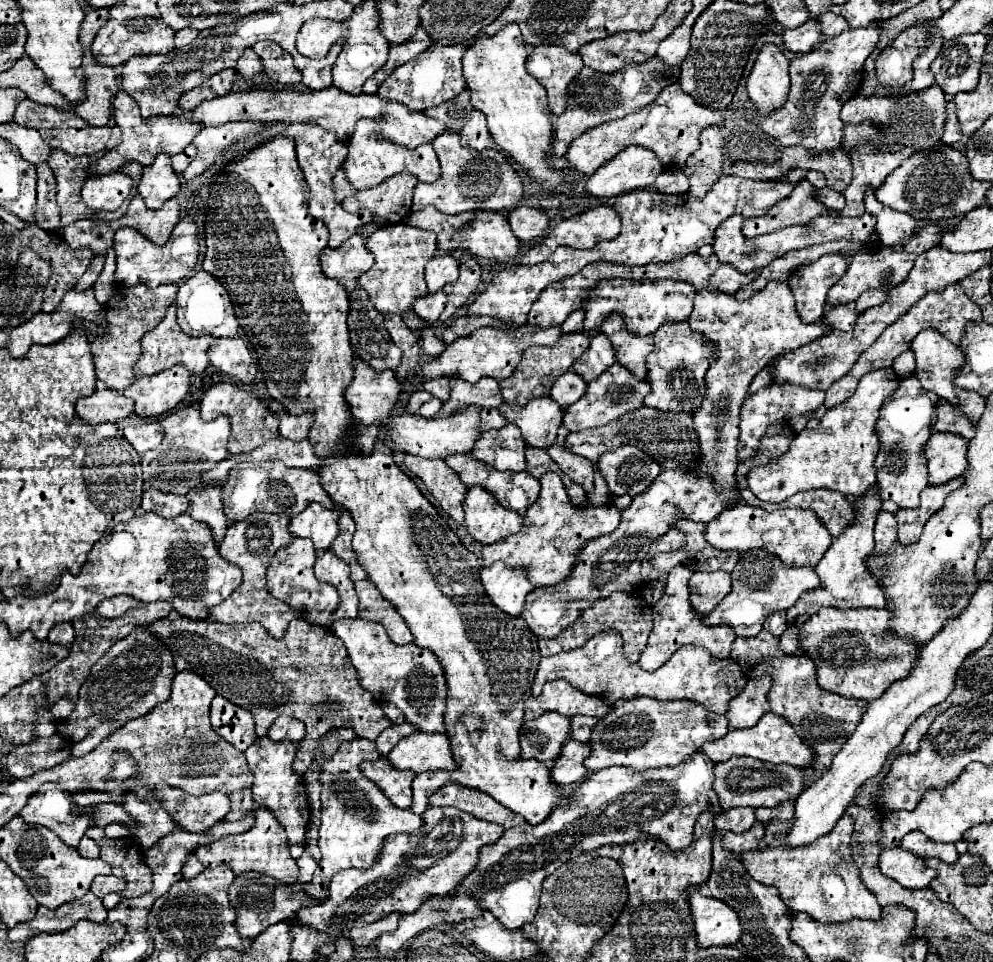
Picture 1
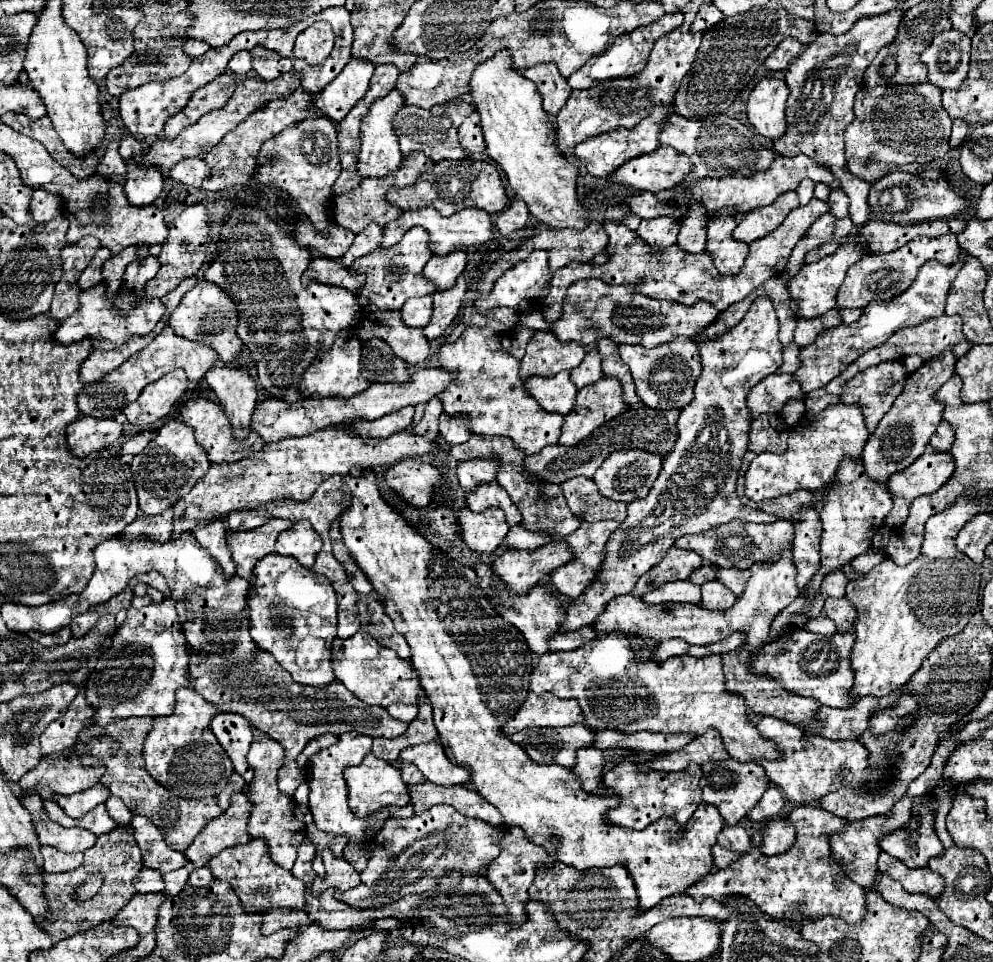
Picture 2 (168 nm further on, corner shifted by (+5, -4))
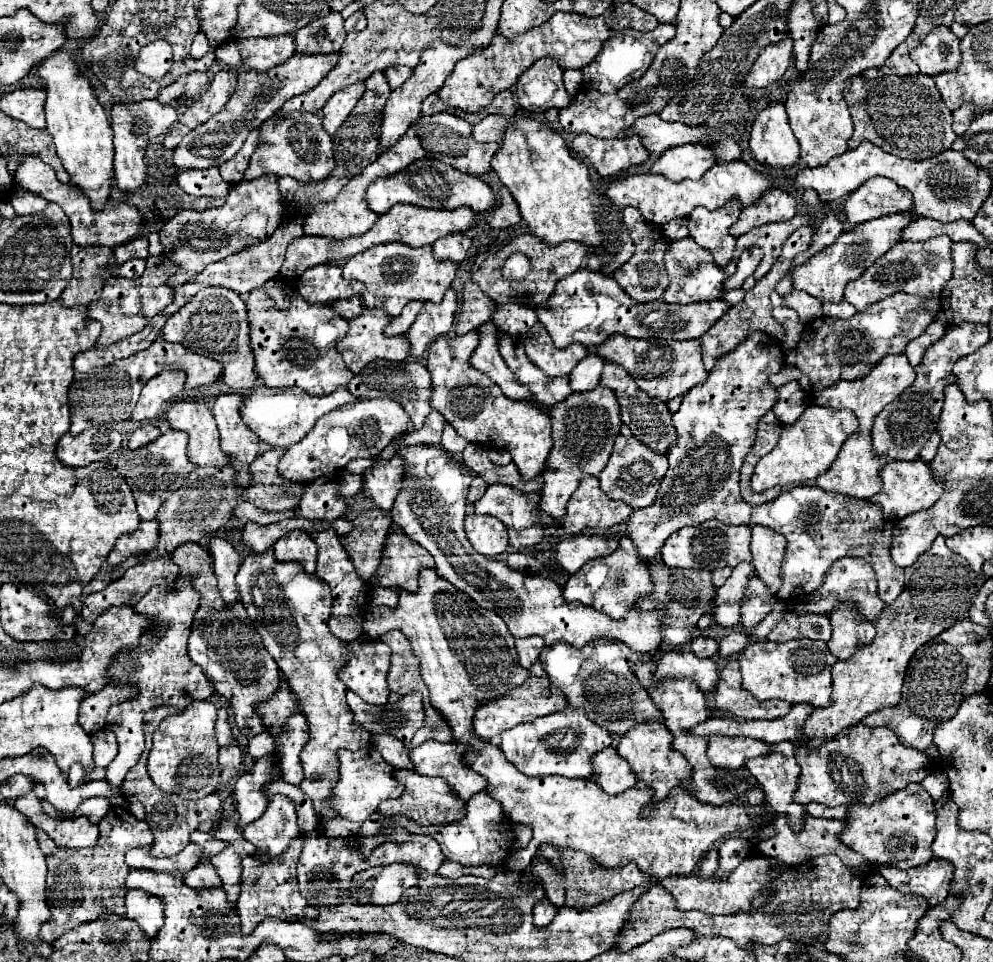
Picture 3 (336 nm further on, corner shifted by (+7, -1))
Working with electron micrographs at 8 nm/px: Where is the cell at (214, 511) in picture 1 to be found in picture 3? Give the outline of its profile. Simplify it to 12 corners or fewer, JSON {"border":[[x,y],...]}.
{"border":[[221,538],[209,542],[221,598],[239,602],[241,556]]}

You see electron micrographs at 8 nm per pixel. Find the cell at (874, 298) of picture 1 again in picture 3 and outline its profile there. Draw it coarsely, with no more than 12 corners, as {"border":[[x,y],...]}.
{"border":[[849,302],[823,304],[825,316],[849,318],[857,310]]}

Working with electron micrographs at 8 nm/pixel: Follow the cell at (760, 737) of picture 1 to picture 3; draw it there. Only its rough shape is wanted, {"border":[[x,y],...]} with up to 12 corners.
{"border":[[857,724],[809,752],[799,804],[871,806],[929,758],[889,728]]}

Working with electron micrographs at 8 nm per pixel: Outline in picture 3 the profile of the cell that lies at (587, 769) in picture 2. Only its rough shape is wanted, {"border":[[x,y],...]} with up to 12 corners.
{"border":[[605,748],[593,756],[597,784],[611,796],[633,788],[633,768]]}

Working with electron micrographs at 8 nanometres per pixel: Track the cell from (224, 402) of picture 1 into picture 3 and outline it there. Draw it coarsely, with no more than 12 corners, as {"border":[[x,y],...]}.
{"border":[[201,402],[167,412],[173,430],[189,436],[195,466],[227,466],[213,414]]}

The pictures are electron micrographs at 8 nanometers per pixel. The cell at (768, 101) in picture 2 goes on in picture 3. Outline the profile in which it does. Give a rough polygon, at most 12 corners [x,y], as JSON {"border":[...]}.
{"border":[[783,104],[755,116],[749,150],[763,166],[799,164]]}

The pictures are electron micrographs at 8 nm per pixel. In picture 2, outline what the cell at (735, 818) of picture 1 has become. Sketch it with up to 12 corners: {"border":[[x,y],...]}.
{"border":[[725,827],[717,843],[735,853],[751,851],[749,833]]}

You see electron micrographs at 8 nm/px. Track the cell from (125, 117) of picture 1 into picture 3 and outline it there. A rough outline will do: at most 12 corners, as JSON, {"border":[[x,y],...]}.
{"border":[[339,52],[241,70],[225,108],[173,152],[179,168],[233,158],[249,130],[309,92]]}

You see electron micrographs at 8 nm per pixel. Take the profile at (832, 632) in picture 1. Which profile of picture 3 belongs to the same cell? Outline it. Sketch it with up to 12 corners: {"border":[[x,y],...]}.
{"border":[[751,642],[739,656],[757,700],[829,706],[827,644]]}

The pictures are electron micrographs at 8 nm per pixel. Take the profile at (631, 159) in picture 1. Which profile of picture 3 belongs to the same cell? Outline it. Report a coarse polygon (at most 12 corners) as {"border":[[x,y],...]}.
{"border":[[701,142],[675,146],[649,172],[699,180],[717,164]]}

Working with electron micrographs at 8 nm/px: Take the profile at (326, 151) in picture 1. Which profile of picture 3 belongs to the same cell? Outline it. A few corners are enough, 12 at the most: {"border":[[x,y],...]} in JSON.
{"border":[[323,112],[261,124],[243,180],[319,182],[335,166]]}

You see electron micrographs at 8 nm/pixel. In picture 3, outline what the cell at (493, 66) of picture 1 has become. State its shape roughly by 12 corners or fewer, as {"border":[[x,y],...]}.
{"border":[[515,114],[491,164],[531,234],[635,254],[559,132]]}

